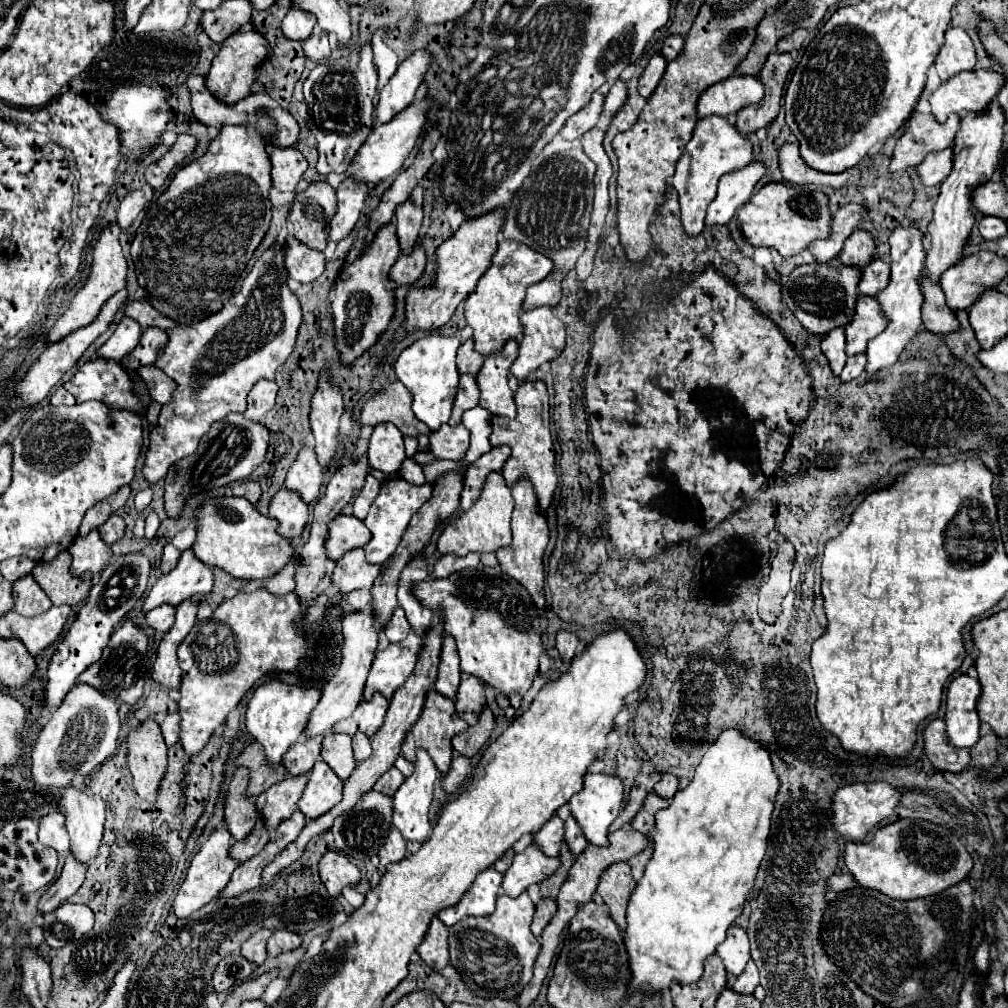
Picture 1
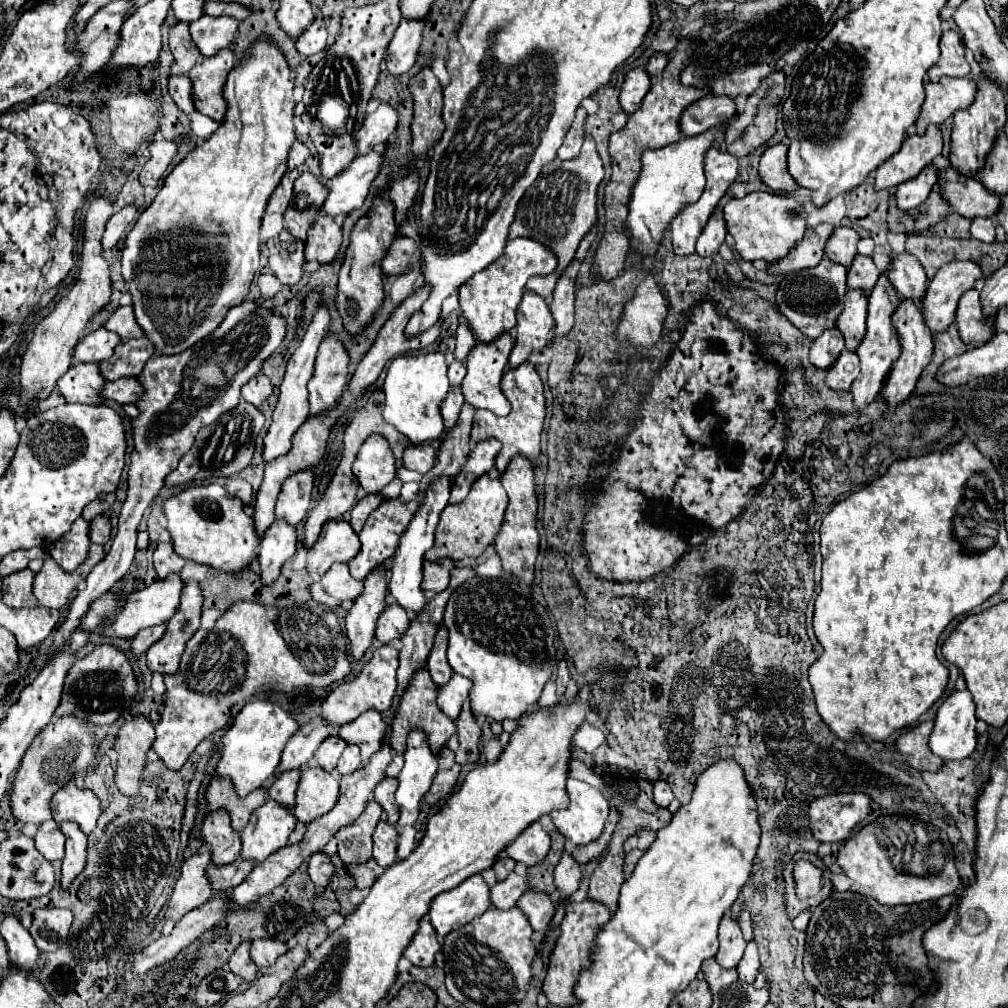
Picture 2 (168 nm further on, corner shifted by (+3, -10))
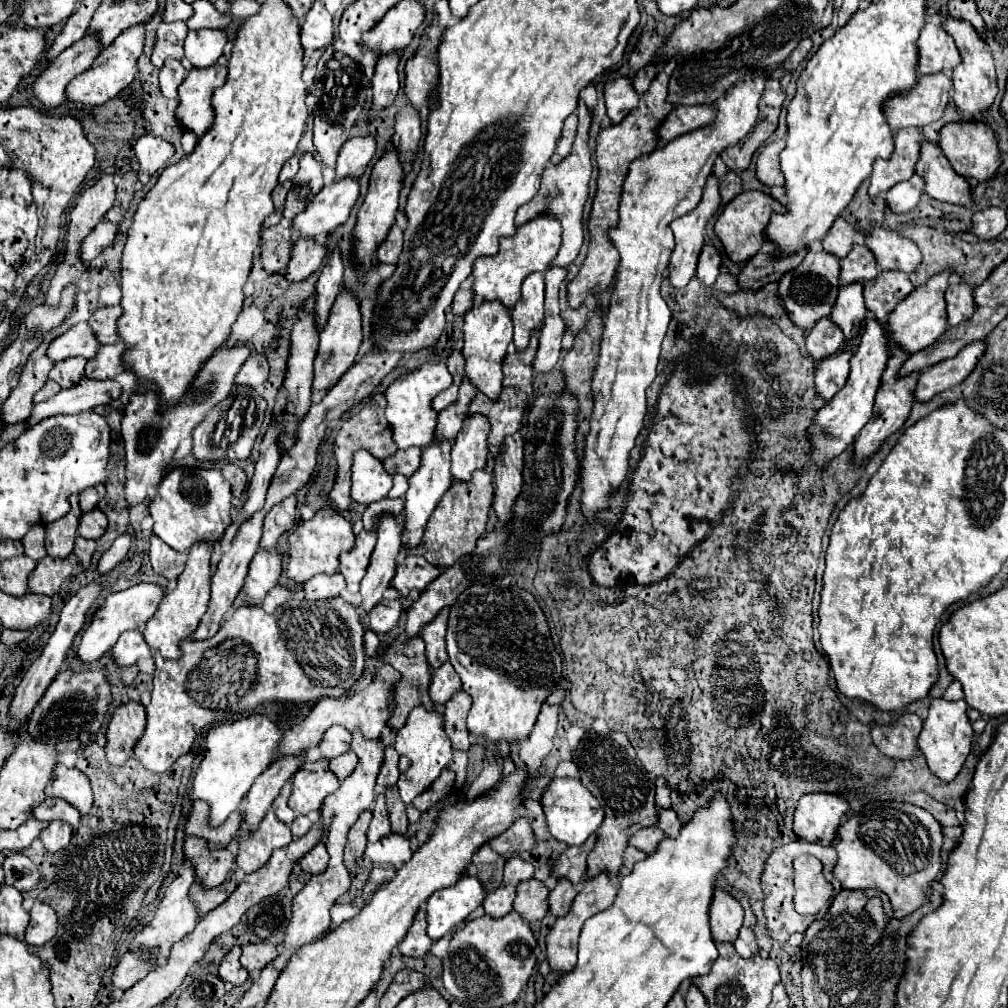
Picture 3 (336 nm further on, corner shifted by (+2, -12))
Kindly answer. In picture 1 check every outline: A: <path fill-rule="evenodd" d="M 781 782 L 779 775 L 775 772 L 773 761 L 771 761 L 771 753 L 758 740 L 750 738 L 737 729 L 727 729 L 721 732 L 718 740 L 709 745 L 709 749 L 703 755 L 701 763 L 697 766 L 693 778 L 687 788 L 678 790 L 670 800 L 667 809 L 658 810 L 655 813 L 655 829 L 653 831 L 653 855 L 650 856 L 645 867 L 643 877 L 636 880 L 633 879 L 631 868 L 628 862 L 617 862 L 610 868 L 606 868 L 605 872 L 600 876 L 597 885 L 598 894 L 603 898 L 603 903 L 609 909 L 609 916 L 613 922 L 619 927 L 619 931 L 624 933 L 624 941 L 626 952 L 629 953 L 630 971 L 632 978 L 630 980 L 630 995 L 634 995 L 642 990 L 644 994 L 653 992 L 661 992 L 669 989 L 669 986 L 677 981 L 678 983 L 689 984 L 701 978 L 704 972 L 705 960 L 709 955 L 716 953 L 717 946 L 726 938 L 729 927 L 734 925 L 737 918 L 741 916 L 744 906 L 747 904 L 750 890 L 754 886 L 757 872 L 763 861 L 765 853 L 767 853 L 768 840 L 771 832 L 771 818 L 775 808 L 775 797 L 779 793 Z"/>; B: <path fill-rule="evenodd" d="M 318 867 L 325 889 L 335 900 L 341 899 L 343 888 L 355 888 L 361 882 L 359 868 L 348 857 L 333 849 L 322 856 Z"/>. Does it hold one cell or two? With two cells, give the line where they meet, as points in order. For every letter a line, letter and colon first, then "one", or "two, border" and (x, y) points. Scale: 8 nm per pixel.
A: two, border (637, 880), (626, 905), (624, 932)
B: one

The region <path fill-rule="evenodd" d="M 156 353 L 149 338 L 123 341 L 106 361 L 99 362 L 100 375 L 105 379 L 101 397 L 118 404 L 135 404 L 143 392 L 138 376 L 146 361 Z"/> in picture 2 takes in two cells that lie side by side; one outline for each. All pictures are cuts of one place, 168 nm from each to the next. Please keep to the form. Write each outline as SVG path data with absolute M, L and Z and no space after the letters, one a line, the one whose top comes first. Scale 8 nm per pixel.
M149 338L123 341L114 348L114 354L110 358L99 362L100 375L110 382L120 378L138 377L146 361L154 353L154 343Z
M137 377L120 378L113 382L105 381L101 397L104 400L114 400L118 404L135 404L143 392L142 384Z

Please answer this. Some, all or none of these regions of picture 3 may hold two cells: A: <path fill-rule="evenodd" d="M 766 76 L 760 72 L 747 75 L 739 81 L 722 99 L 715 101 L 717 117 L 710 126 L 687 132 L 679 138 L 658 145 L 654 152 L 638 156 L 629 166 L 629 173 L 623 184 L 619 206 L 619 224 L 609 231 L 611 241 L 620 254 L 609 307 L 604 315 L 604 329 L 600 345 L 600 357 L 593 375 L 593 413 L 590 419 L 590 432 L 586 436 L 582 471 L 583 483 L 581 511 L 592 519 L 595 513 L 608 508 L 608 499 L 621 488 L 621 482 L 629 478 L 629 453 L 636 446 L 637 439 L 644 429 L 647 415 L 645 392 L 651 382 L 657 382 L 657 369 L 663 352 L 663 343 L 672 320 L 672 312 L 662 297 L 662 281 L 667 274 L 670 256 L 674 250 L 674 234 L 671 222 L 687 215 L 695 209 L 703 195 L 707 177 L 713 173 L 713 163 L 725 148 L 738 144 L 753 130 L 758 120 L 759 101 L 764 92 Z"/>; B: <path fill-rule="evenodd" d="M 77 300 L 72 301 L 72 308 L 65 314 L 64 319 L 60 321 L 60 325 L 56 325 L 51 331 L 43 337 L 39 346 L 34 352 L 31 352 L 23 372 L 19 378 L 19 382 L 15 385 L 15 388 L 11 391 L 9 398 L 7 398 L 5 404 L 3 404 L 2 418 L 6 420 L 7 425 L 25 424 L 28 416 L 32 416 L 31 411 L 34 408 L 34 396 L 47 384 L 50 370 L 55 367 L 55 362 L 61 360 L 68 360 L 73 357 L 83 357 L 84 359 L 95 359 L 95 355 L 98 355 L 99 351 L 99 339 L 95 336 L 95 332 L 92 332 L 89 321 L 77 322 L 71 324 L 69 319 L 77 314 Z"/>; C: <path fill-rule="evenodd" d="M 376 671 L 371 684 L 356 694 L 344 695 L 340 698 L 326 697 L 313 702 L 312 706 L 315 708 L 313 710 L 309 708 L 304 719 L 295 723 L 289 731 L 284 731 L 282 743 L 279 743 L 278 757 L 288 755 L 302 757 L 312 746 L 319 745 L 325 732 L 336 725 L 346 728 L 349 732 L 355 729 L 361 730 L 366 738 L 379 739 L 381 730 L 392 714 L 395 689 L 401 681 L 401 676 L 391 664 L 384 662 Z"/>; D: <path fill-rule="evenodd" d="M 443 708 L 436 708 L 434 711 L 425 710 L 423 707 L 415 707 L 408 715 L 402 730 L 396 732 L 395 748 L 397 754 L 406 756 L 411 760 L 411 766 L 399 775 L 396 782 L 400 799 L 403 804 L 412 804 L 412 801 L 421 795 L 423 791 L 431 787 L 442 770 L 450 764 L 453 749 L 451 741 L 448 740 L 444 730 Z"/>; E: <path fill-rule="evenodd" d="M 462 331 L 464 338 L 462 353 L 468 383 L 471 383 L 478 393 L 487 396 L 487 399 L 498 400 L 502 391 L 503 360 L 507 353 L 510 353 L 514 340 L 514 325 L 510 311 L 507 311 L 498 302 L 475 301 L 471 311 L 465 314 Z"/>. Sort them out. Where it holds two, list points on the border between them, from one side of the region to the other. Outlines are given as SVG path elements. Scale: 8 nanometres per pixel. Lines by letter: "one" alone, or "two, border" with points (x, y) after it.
A: one
B: two, border (72, 324), (50, 342), (47, 354), (54, 362)
C: one
D: one
E: one

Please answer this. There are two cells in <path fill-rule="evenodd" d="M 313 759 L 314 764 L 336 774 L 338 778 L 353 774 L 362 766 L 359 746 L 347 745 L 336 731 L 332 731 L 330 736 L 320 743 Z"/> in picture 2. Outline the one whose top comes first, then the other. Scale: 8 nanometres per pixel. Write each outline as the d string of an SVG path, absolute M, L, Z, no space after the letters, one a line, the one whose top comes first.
M332 731L330 736L320 743L314 753L314 764L335 774L338 759L346 749L346 745L346 741L336 731Z
M346 745L346 749L338 759L335 774L338 778L353 774L361 767L361 750L356 745Z

